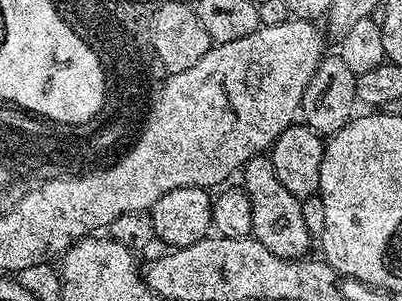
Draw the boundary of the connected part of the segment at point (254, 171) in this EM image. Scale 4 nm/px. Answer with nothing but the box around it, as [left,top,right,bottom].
[240,154,310,260]

